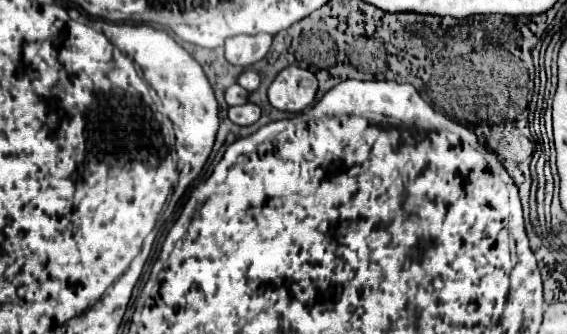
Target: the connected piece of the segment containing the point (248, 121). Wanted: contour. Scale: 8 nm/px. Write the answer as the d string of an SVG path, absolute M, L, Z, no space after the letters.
M244 103L240 107L230 107L228 117L236 125L252 125L260 119L260 107L254 103Z

